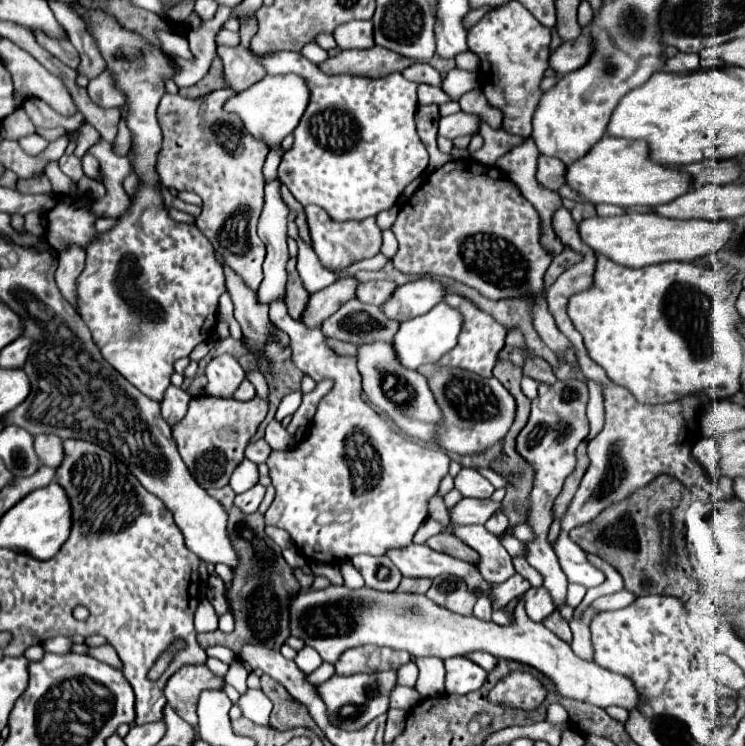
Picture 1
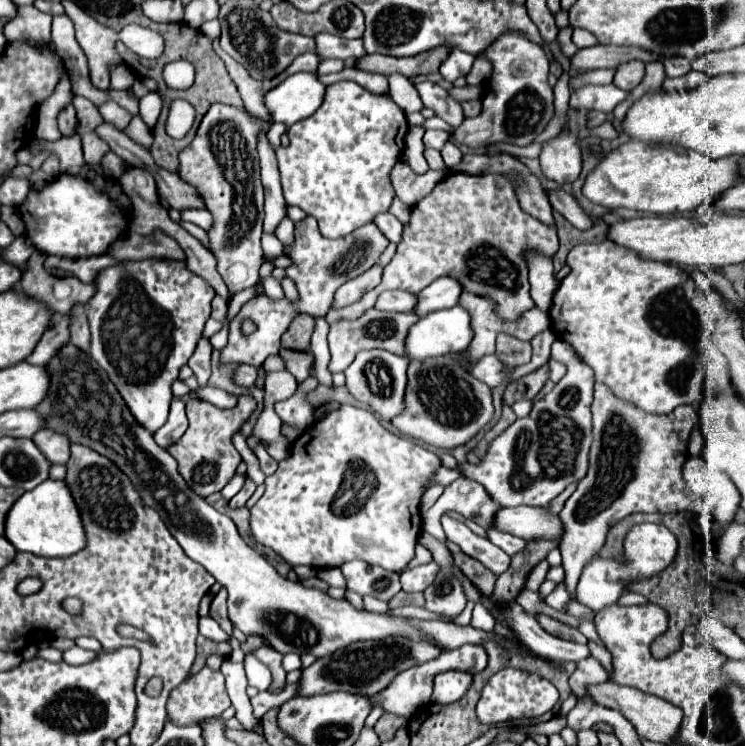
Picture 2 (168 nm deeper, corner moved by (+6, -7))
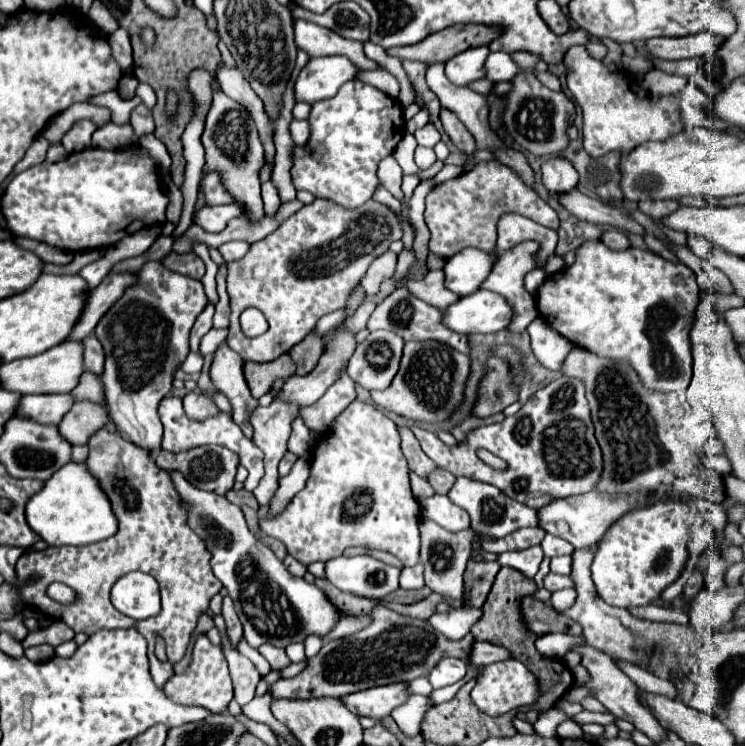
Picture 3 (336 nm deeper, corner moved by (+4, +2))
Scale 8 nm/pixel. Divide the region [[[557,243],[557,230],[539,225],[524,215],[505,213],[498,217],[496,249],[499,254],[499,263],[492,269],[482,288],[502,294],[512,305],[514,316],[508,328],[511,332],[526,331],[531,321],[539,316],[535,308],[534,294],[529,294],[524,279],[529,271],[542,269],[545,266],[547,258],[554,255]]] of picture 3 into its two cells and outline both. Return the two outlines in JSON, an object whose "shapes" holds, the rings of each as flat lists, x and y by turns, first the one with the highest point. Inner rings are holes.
{"shapes":[[[505,213,498,217,496,249,499,255,527,240,540,244,538,268,542,269,547,258,554,255,558,243,557,230,539,225,519,213]],[[532,240,518,242,517,245,514,245,514,247,507,249,503,254,499,255,499,263,496,264,496,268,492,269,488,280,482,284,482,288,502,294,506,301,512,305,514,316,508,328,511,332,522,333,526,331,531,321,537,319,539,316,537,308,535,308,534,294,529,294,529,290,525,287,524,280,529,271,539,269,539,254,539,243]]]}

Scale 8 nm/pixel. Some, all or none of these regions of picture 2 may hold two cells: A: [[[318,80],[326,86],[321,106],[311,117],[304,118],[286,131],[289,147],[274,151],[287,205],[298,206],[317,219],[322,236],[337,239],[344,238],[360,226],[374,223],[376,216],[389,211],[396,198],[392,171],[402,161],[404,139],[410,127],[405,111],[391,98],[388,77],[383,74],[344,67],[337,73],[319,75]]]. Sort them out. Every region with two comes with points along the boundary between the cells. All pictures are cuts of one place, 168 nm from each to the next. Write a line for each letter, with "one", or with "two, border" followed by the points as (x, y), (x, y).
A: two, border (326, 86), (341, 79), (350, 79), (355, 80), (374, 93), (388, 93)

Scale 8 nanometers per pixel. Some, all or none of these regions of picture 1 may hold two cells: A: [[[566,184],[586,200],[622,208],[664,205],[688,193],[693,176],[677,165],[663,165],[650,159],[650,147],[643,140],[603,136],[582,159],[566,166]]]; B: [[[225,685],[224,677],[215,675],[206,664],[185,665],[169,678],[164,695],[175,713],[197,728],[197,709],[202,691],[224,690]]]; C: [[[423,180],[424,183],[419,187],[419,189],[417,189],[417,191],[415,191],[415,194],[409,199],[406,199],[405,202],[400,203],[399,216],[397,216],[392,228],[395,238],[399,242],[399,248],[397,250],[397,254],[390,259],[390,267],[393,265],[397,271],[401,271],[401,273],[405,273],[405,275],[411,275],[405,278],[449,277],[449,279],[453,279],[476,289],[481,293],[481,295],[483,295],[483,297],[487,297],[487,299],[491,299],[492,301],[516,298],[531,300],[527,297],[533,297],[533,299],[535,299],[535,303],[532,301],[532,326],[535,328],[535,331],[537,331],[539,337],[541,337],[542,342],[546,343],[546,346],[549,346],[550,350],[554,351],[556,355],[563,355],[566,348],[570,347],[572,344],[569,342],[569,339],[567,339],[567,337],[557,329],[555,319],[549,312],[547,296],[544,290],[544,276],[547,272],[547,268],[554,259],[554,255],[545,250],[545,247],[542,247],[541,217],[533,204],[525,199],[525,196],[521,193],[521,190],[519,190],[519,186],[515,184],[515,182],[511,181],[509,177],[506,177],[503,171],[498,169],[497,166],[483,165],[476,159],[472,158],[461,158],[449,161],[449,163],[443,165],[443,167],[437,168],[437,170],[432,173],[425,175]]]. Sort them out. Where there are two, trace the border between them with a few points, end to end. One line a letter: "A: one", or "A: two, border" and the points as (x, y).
A: one
B: one
C: one

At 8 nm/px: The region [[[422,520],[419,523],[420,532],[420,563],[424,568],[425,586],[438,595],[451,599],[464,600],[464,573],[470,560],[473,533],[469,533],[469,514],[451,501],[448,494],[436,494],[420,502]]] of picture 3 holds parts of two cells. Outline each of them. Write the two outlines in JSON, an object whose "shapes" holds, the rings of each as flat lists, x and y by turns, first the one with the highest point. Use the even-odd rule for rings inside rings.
{"shapes":[[[436,494,420,502,421,516,452,532,470,527,469,514,451,501,448,494]],[[429,519,420,520,420,563,424,568,425,586,438,595,464,600,464,573,470,560,473,533,469,529,452,532]]]}

